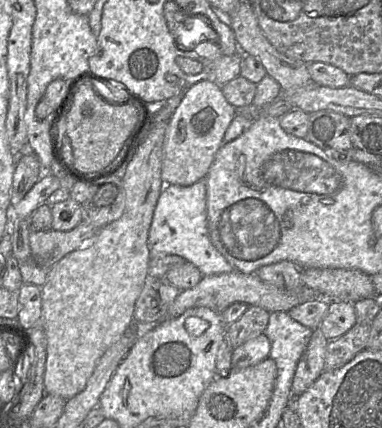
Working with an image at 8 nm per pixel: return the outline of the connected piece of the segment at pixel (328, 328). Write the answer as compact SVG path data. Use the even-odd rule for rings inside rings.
M332 301L328 311L320 324L320 330L330 341L348 332L357 323L354 303L346 301Z

